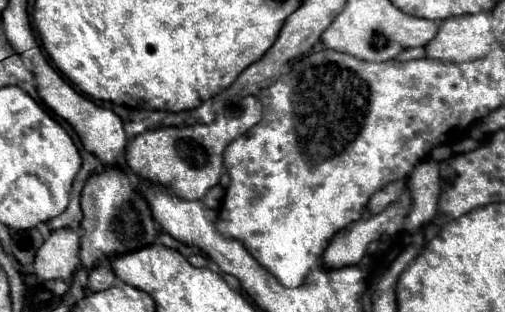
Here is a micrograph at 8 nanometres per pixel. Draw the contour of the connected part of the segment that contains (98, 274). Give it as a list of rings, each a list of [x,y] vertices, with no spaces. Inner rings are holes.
[[[98,265],[98,267],[94,267],[94,269],[90,271],[90,277],[88,277],[88,289],[90,289],[92,293],[104,291],[104,289],[112,287],[114,283],[116,283],[116,277],[114,277],[114,273],[112,273],[110,267]]]

